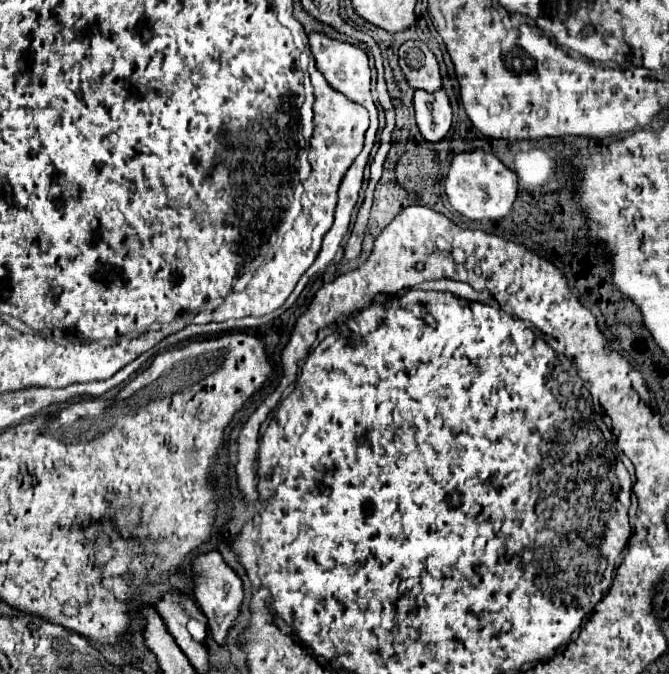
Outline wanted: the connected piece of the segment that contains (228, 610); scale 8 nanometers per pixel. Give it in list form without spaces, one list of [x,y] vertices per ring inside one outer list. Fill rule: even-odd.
[[[210,552],[210,554],[202,554],[194,560],[192,564],[194,570],[194,584],[196,584],[196,598],[200,602],[202,612],[208,618],[208,626],[212,632],[212,638],[224,646],[224,638],[230,632],[230,628],[234,626],[238,614],[240,614],[240,604],[244,600],[244,588],[242,588],[242,580],[236,576],[236,572],[222,560],[222,556],[218,552]]]

